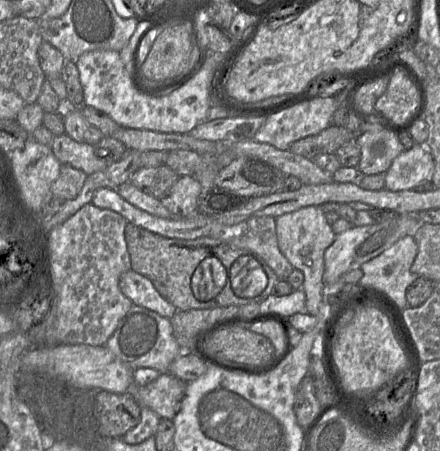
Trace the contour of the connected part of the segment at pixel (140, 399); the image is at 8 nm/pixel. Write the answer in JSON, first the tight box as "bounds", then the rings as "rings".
{"bounds":[125,373,187,419],"rings":[[[160,373],[154,381],[140,386],[133,382],[125,393],[130,393],[140,406],[147,406],[156,412],[161,419],[173,419],[180,409],[187,383],[171,373]]]}

